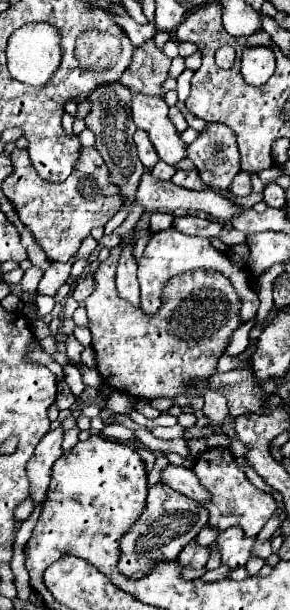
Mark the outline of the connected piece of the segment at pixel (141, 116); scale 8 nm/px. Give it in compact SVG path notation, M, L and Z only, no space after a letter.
M133 94L133 120L149 134L159 160L175 166L185 156L187 144L169 120L169 106L161 96Z

